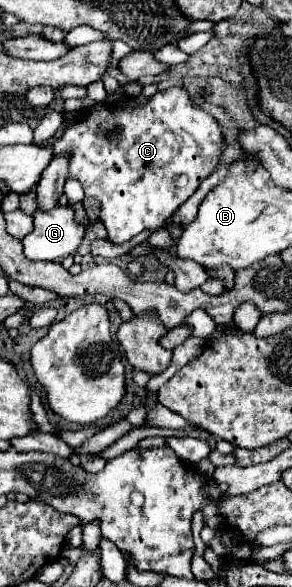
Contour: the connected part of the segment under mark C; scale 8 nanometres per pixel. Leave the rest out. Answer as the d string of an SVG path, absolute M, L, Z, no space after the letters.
M174 86L174 88L160 90L160 92L156 92L152 98L148 98L146 104L130 106L132 102L134 102L134 98L124 96L122 100L112 102L112 104L104 102L102 106L96 106L96 108L84 108L84 110L80 110L78 118L74 118L74 120L64 128L64 132L62 132L60 138L52 136L52 138L44 144L44 148L52 148L54 156L62 156L62 154L68 156L68 178L76 178L76 180L82 184L84 194L90 196L90 198L96 198L96 200L100 202L100 220L102 220L102 224L104 224L106 230L108 230L108 240L110 240L112 244L124 244L124 242L132 240L134 236L138 236L138 234L144 232L144 230L156 232L156 230L164 228L166 220L168 220L168 218L198 190L198 186L214 172L216 164L220 162L222 152L226 150L226 136L224 136L224 128L220 126L220 122L218 122L214 116L210 116L208 112L204 112L200 106L196 106L196 104L190 100L190 94L188 94L184 88Z

